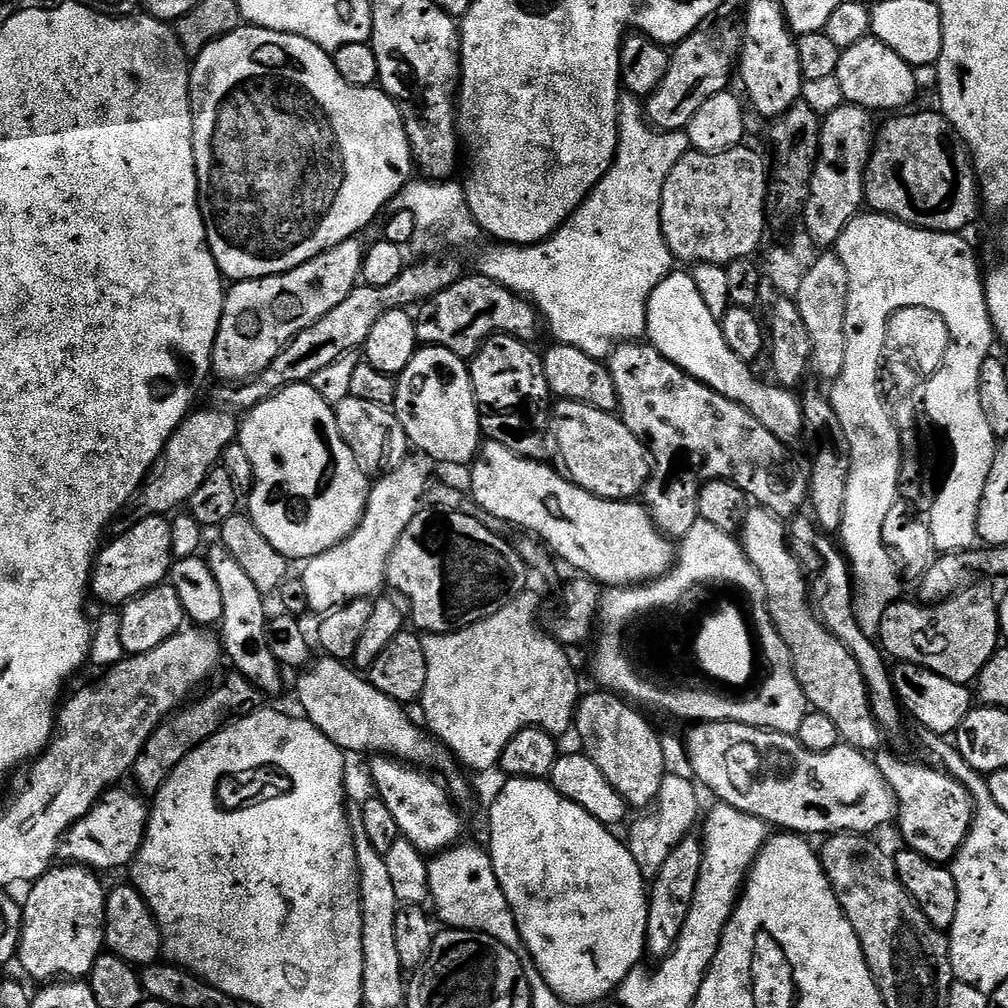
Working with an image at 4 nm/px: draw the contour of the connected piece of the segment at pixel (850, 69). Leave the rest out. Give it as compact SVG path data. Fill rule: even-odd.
M866 38L862 42L841 51L835 76L841 83L842 94L847 103L856 104L859 108L867 108L876 114L879 112L892 114L897 110L907 109L904 107L916 96L916 76L912 72L915 72L913 65L905 62L898 54L894 54L894 50L890 50L890 46L886 46L882 41L875 38Z

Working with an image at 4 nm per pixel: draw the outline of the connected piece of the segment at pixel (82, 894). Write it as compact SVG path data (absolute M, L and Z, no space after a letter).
M61 863L48 869L47 874L35 881L30 898L23 909L18 963L39 982L56 982L61 978L84 978L100 957L104 942L104 901L106 888L100 885L101 877L82 864Z

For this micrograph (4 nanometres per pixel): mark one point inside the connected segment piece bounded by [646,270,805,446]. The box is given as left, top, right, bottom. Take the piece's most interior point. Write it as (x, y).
(680, 326)

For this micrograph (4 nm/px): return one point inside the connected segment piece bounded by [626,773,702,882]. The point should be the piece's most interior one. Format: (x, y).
(677, 808)

